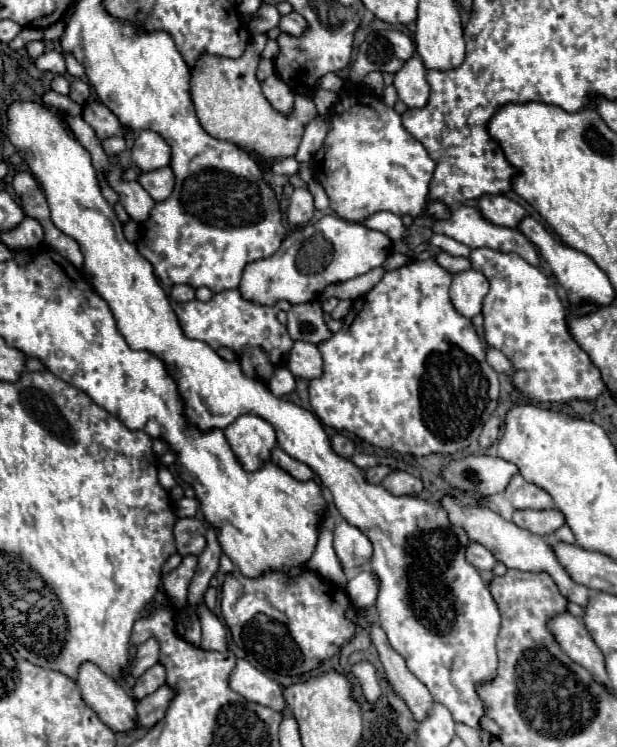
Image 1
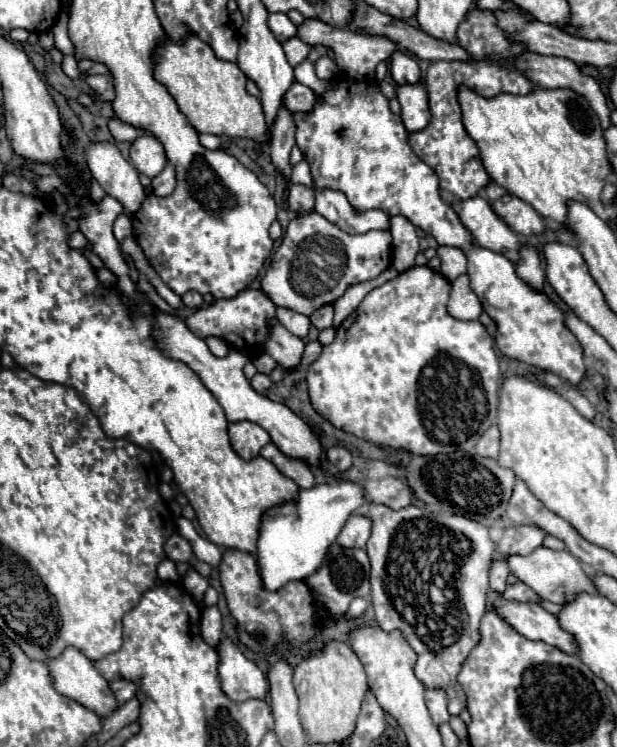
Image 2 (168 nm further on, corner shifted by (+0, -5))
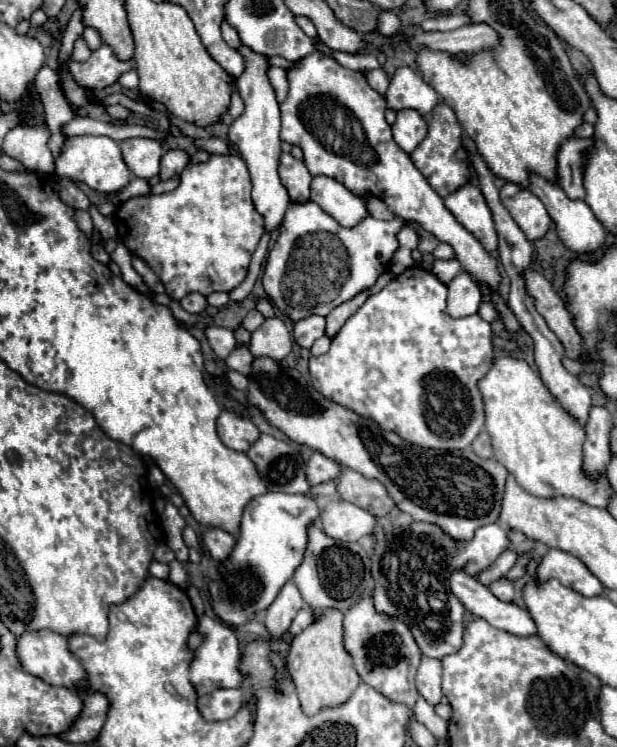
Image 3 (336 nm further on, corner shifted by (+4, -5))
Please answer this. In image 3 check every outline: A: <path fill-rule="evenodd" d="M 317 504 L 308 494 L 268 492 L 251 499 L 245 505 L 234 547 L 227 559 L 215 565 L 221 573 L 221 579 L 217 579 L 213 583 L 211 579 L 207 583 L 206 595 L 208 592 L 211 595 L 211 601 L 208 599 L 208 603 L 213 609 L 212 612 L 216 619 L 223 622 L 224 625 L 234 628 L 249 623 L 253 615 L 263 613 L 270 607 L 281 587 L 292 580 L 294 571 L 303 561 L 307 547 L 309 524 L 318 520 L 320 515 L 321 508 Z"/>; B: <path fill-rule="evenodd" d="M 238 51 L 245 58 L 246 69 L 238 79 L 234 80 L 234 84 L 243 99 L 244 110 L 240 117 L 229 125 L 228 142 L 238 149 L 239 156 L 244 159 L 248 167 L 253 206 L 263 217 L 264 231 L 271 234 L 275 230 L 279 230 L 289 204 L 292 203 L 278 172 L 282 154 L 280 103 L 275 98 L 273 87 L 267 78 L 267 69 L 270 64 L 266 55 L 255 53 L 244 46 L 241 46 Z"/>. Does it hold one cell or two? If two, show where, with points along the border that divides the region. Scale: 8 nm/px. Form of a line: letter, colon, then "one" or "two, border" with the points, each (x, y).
A: one
B: one

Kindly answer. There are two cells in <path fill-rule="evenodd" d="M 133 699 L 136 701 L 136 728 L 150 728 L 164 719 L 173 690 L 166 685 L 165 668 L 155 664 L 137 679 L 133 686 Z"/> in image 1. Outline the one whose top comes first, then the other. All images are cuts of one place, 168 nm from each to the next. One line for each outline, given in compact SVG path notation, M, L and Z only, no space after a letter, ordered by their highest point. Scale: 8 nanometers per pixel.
M157 663L137 679L133 686L133 699L141 701L142 698L149 697L149 694L153 694L164 685L166 685L165 668Z
M161 686L149 697L136 701L137 724L136 728L150 728L164 719L169 702L173 698L173 690L169 686Z

